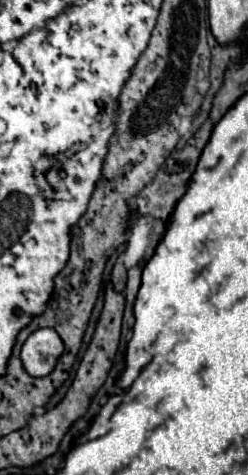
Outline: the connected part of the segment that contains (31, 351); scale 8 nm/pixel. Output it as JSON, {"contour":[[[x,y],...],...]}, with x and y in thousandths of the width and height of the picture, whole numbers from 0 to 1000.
{"contour":[[[194,688],[137,697],[81,739],[89,768],[129,794],[177,794],[185,785],[210,785],[242,747],[250,714],[234,701],[218,701],[218,693]]]}

